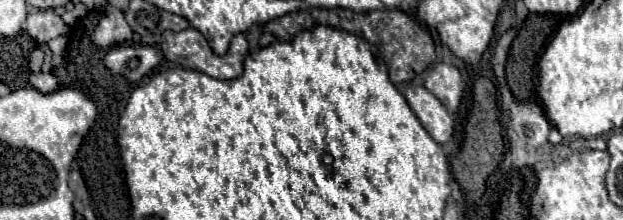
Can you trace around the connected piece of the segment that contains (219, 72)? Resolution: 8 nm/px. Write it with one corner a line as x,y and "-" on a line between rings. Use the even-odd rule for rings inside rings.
187,28
183,32
171,32
171,30
167,30
161,38
163,38
161,40
161,52
163,52
163,56
169,62
175,62
175,64
179,64
183,68
189,66
191,70
199,70
199,72
205,72
205,74
209,74
213,78
221,78
221,80
237,78
239,74
243,74
243,60
245,60
247,50
249,50
249,42
247,42
245,34
237,34
231,40
231,48
229,48
229,52
223,58
211,52
209,42
195,28

